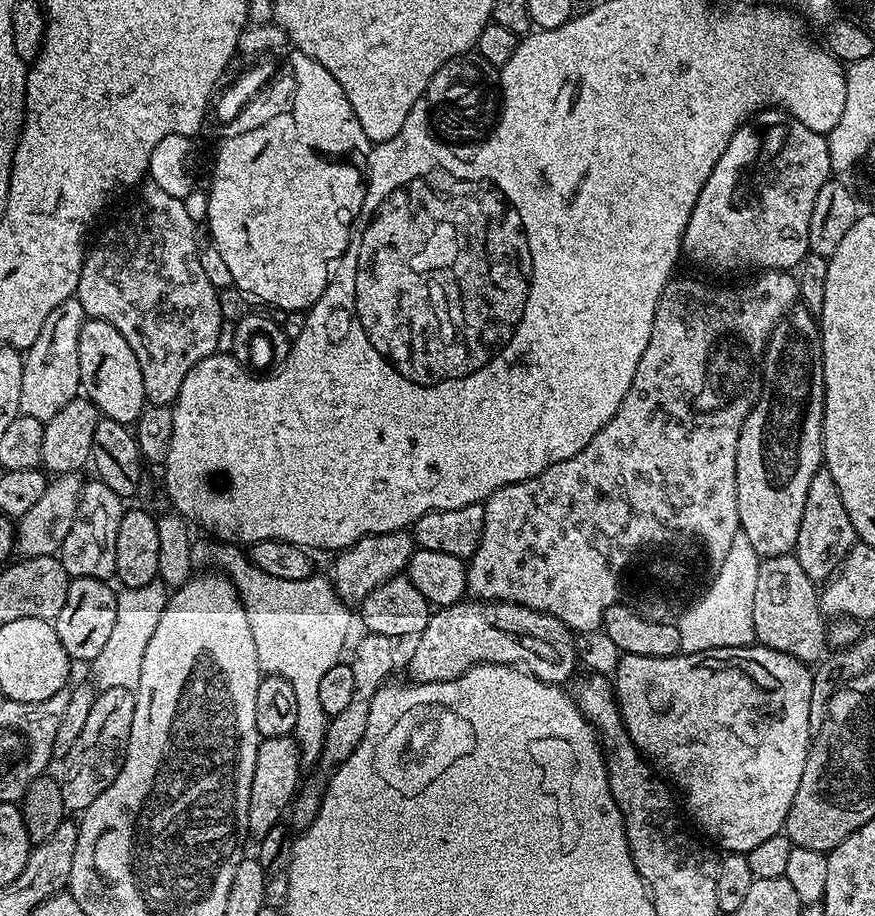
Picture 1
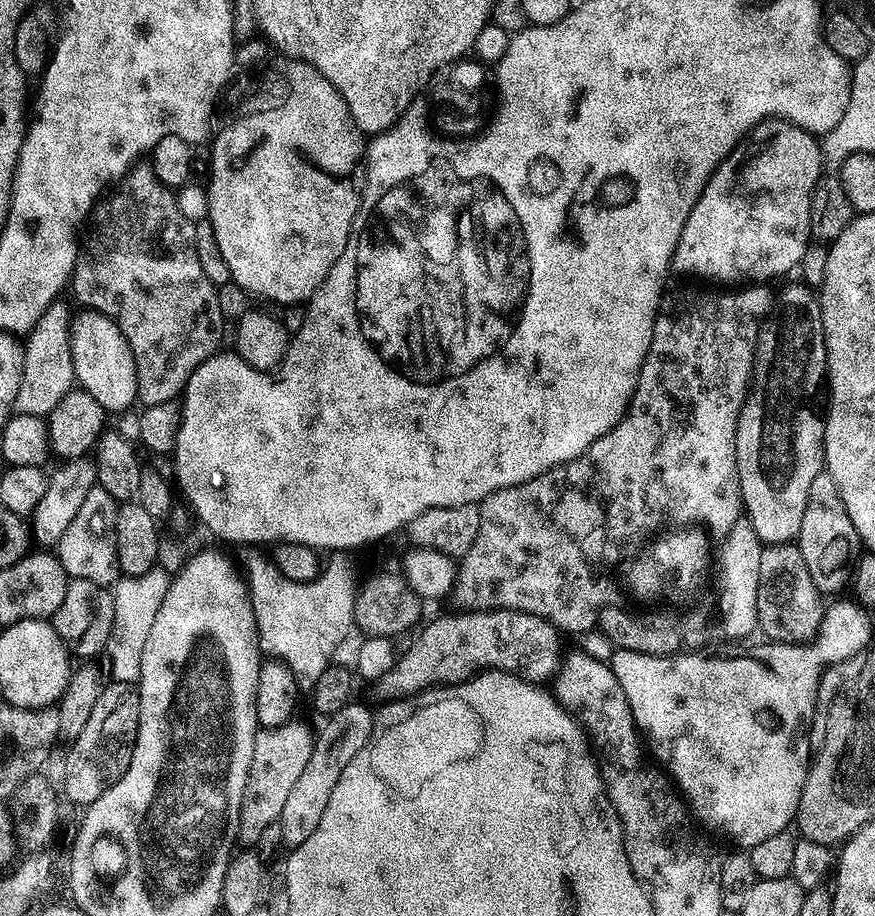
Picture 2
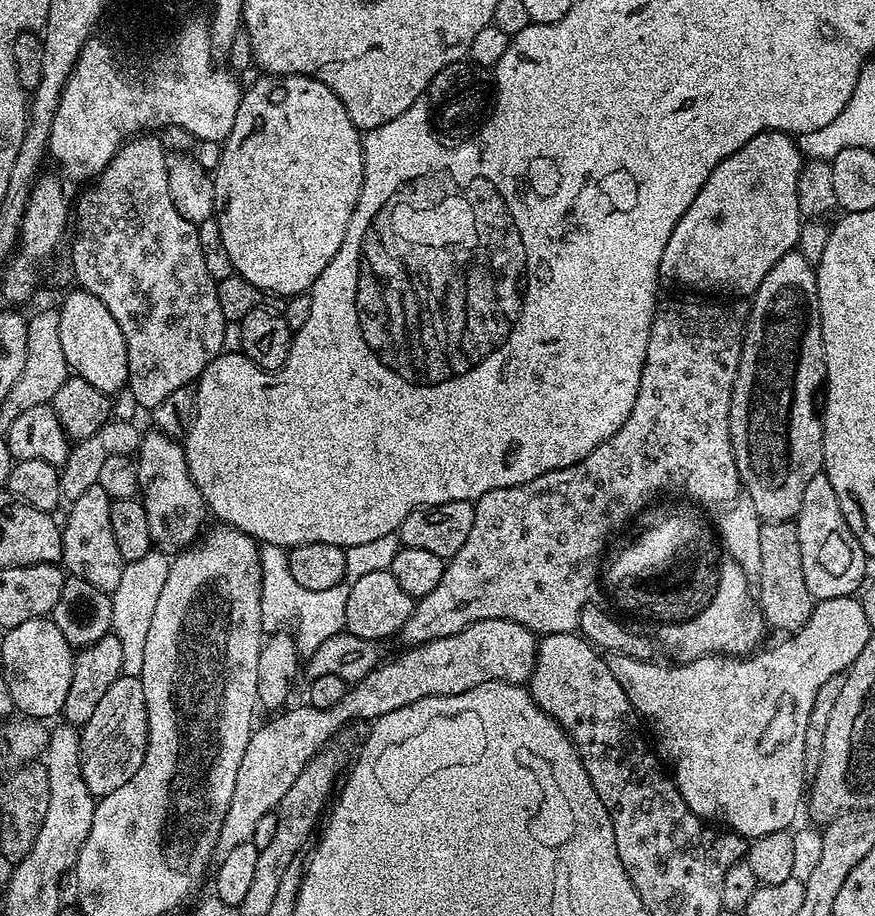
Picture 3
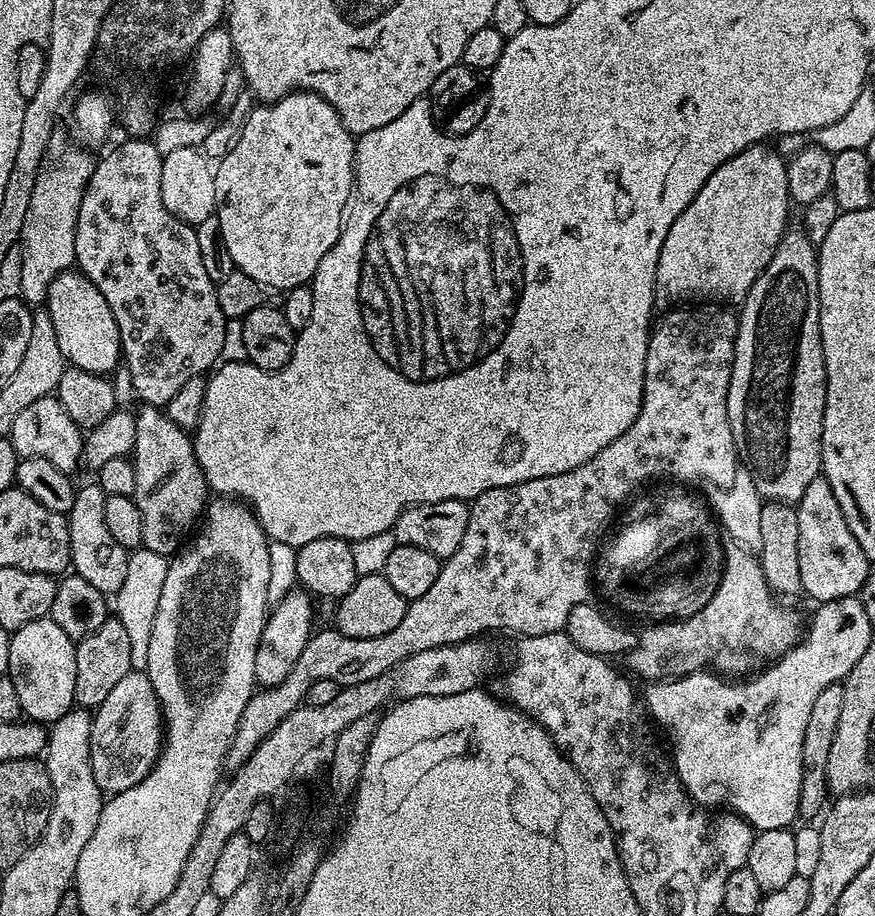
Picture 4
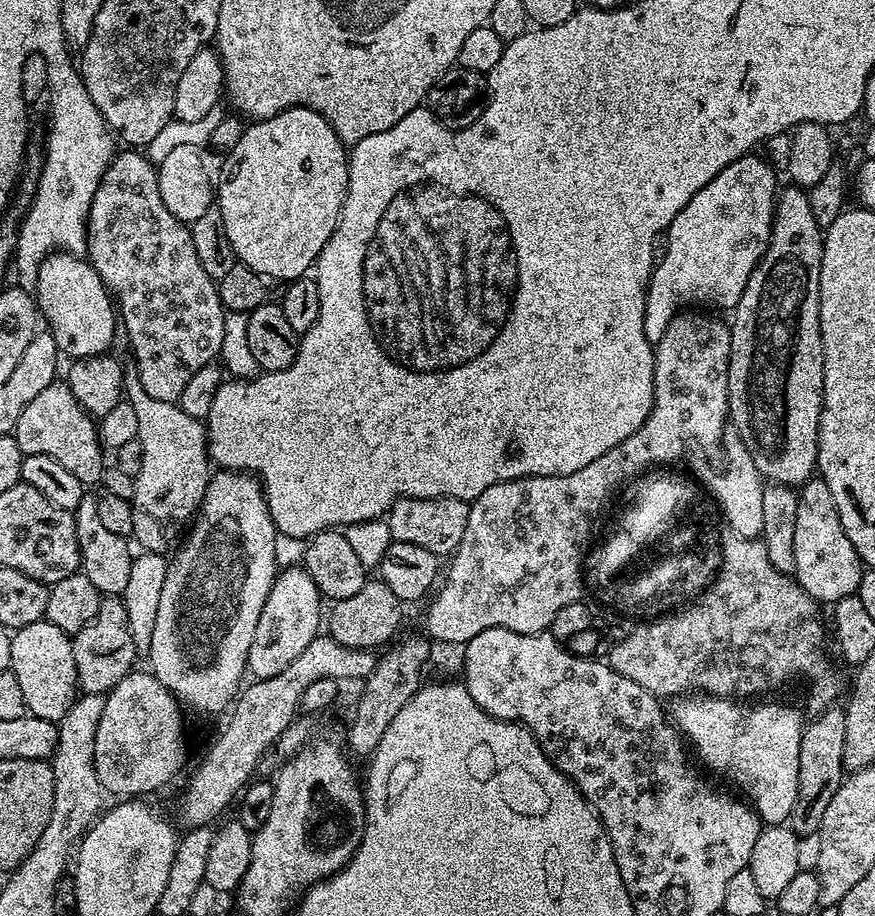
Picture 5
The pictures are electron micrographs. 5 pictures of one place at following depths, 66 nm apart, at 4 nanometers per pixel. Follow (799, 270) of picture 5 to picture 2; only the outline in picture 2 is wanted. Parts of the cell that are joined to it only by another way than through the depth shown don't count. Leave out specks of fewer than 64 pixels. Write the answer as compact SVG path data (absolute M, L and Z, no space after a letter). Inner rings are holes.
M797 282L797 284L788 284L784 289L781 290L780 296L778 292L778 303L775 305L774 314L769 315L767 319L761 323L759 332L756 333L756 339L754 341L754 355L752 357L752 376L748 386L747 395L744 397L744 405L742 410L738 414L736 419L736 465L738 466L738 482L740 483L740 503L742 505L743 511L746 513L746 519L750 522L750 526L754 530L754 534L758 534L758 538L764 544L785 544L787 542L792 542L797 539L800 535L800 527L802 526L802 513L806 510L806 494L810 494L810 486L814 482L814 478L818 478L820 472L825 471L826 465L824 462L824 416L821 413L816 413L812 409L812 399L819 394L820 388L822 392L822 385L826 380L826 373L828 370L828 355L826 354L826 346L824 345L824 327L822 326L822 314L820 313L820 301L818 299L817 293L813 291L809 285L803 282Z

